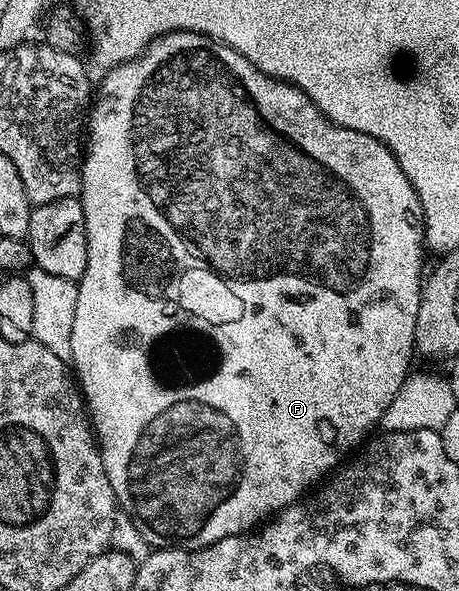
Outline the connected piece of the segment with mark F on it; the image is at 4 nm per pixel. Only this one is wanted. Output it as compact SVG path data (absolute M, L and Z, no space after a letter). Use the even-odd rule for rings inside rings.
M169 32L163 36L158 36L134 60L125 60L122 64L109 69L103 76L106 77L102 80L102 89L99 92L97 89L92 100L92 107L88 112L88 139L84 144L82 158L80 199L84 210L88 260L84 274L76 282L78 285L78 301L76 302L76 319L72 322L69 359L72 361L72 368L76 373L76 383L88 409L92 431L102 454L104 470L108 474L108 482L112 482L117 507L130 515L132 522L136 522L136 530L140 530L140 534L144 534L144 538L148 538L151 549L203 548L220 542L220 538L249 533L251 530L257 529L263 522L269 521L283 508L298 503L319 481L329 477L343 463L342 455L349 448L355 447L354 449L357 449L367 439L366 431L373 424L377 425L381 421L383 414L386 413L392 402L392 398L396 398L396 390L400 390L400 386L412 371L410 359L415 359L416 356L414 347L416 310L420 310L424 280L424 268L422 272L422 252L424 253L422 207L412 182L408 182L404 170L400 170L400 162L396 162L396 158L392 154L392 150L388 150L388 146L384 146L379 140L368 134L360 134L356 130L348 130L344 126L332 123L315 106L312 98L308 98L308 94L304 94L296 86L266 76L259 68L252 66L252 62L248 62L248 58L244 58L226 44L219 44L210 36L205 36L199 32Z

